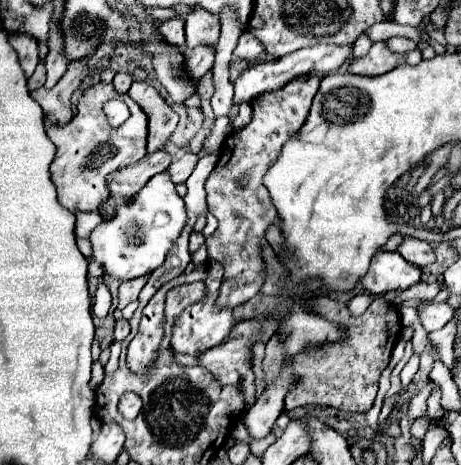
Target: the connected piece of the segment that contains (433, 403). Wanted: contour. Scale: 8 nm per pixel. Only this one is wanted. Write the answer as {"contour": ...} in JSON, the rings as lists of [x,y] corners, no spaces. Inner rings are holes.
{"contour":[[[429,379],[429,383],[434,384],[435,389],[433,389],[431,396],[427,400],[428,407],[426,415],[430,420],[439,420],[444,415],[444,410],[440,404],[442,392],[440,387],[436,385],[431,379]]]}

